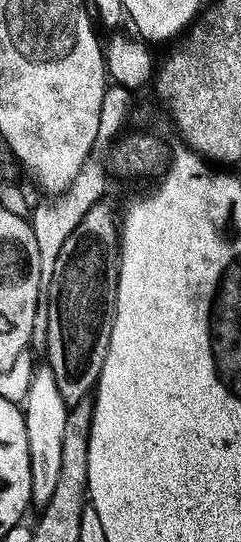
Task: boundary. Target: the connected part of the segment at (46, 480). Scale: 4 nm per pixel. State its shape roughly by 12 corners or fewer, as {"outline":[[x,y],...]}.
{"outline":[[35,367],[24,401],[30,498],[60,479],[68,405],[50,367]]}

